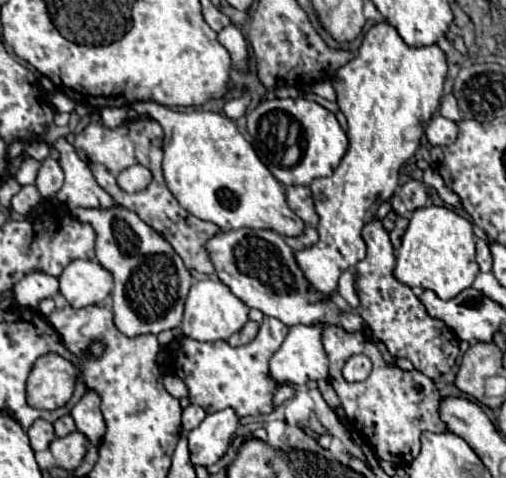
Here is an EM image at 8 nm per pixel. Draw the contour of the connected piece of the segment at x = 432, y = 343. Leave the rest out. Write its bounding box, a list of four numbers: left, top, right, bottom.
[353,217,459,379]

